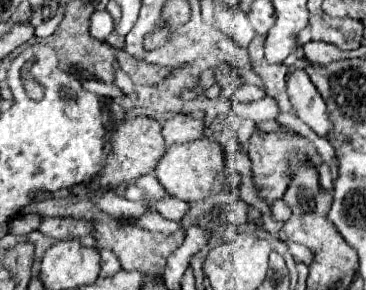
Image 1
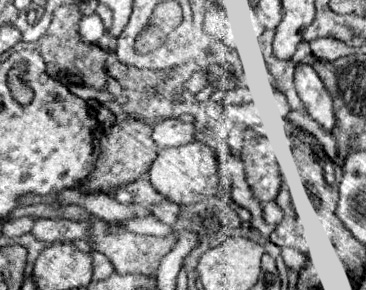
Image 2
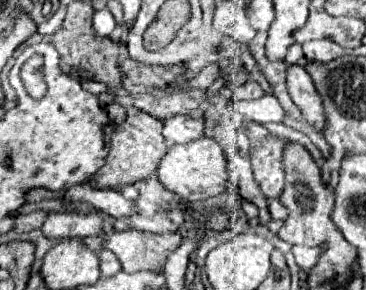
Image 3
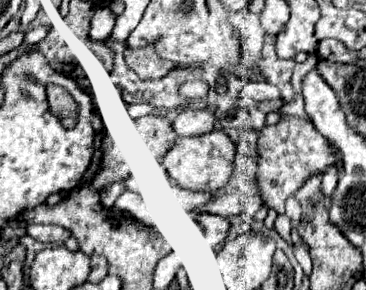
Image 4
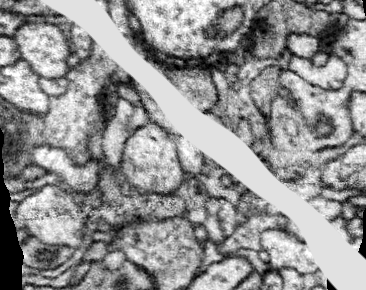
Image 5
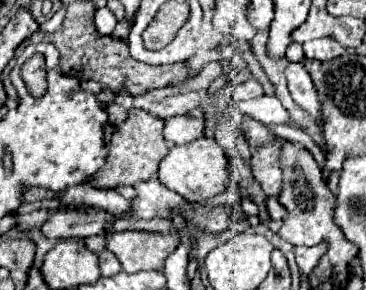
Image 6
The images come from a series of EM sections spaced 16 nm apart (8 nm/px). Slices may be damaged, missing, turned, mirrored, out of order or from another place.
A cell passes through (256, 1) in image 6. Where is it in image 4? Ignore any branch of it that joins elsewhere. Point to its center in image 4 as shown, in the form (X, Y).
(277, 12)

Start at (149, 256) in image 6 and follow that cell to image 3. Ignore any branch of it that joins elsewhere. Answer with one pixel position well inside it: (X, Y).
(138, 251)

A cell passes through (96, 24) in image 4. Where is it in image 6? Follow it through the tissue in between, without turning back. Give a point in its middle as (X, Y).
(105, 21)

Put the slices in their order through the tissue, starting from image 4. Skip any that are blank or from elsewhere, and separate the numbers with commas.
4, 5, 1, 2, 3, 6

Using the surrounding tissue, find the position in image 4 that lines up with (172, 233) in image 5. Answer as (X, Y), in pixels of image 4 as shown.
(272, 146)

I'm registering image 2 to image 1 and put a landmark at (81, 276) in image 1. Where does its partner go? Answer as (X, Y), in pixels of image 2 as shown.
(74, 279)

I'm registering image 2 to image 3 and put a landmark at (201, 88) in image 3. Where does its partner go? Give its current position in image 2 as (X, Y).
(191, 92)

